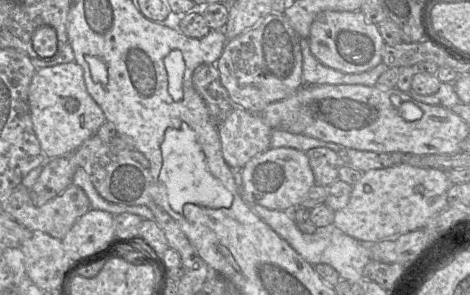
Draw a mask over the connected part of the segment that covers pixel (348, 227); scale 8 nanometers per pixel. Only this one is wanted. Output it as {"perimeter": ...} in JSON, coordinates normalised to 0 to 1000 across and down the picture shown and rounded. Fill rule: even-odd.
{"perimeter":[[[845,556],[785,576],[751,631],[736,702],[713,715],[711,763],[734,793],[777,827],[900,773],[909,753],[953,698],[951,647],[960,631],[951,586],[938,573]]]}

